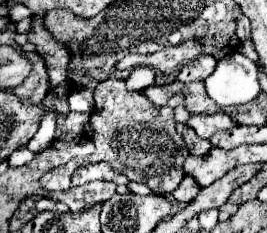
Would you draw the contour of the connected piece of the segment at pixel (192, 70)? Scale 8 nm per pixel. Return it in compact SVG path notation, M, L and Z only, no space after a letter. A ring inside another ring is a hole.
M200 56L198 60L186 64L178 74L176 80L190 84L190 82L204 82L216 68L216 60L212 56Z

